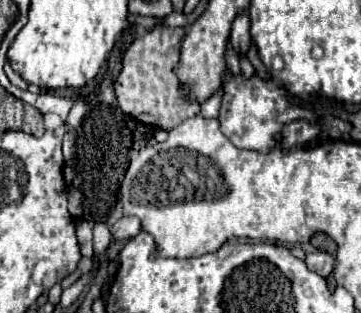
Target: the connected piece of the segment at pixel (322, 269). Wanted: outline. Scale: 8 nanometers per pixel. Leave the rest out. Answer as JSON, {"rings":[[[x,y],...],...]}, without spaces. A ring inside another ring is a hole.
{"rings":[[[313,251],[313,253],[307,253],[305,257],[305,263],[311,271],[315,271],[317,275],[321,277],[329,277],[329,273],[333,271],[333,257],[325,251]]]}

